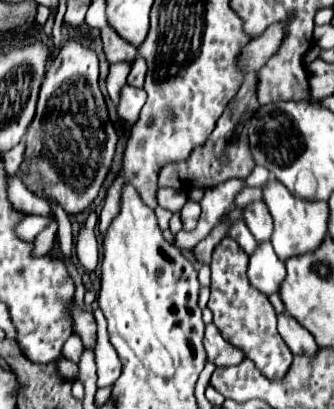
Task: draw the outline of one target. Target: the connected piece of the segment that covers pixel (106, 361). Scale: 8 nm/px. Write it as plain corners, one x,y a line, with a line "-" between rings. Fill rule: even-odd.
97,308
93,312
97,320
97,344
95,344
95,362
97,362
97,388
113,386
113,382
121,374
121,362
117,362
117,352
113,350
107,330
105,330
105,316

